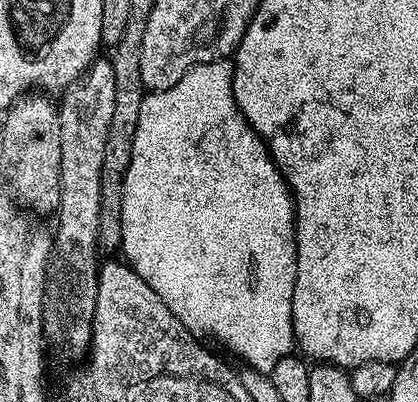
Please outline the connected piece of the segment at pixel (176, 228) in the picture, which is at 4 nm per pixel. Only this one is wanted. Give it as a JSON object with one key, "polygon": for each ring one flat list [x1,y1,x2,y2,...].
{"polygon":[[217,60,214,62,202,62,174,88,154,90,145,93,140,111,138,112,138,128,134,132,134,148,130,156,130,168,124,177,124,191,122,192,122,228,120,229,120,245,123,257,132,271,182,320,182,324,193,332,201,335,213,334,222,345,228,346,232,354,241,358,245,367,253,370,270,372,278,360,282,360,287,354,293,353,294,335,292,332,292,305,294,304,294,284,298,276,298,264,296,263,296,203,294,195,284,175,276,167,272,154,268,151,268,144,261,138,245,120,244,113,238,108,234,88,232,87,232,62]]}

